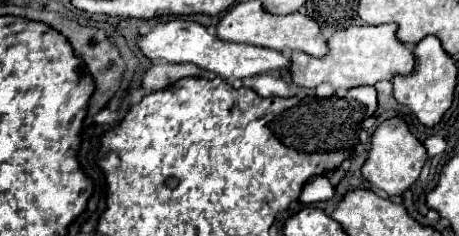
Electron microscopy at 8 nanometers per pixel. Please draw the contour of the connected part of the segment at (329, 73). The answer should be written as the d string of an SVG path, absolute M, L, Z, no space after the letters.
M396 24L380 26L350 26L338 30L328 40L330 54L324 58L308 56L306 52L292 54L292 76L296 86L316 88L322 82L330 82L334 88L350 90L354 86L374 86L380 80L392 80L398 74L408 74L414 68L412 50L408 50L400 40L396 40Z

